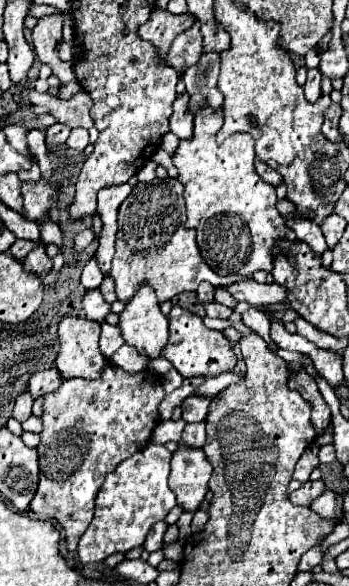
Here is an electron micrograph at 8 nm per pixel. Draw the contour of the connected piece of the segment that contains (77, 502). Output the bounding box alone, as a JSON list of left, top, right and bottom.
[30,365,164,551]

